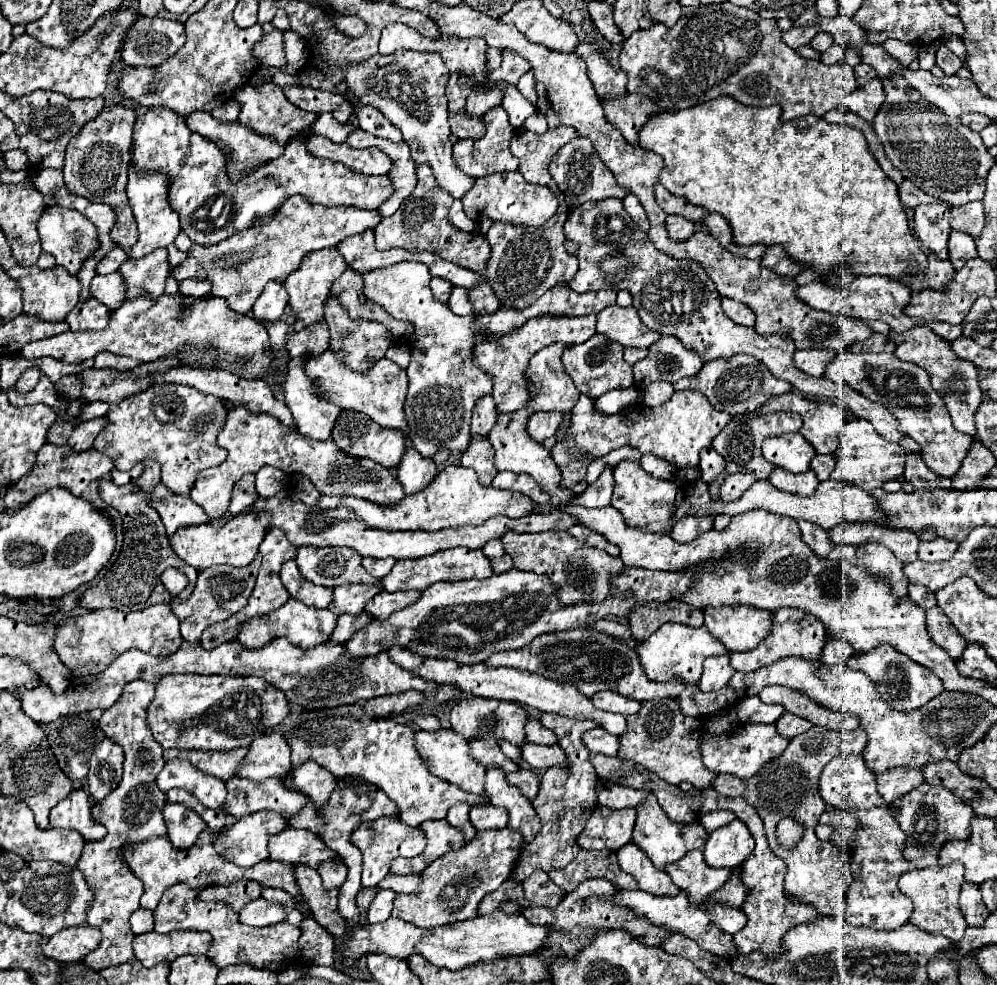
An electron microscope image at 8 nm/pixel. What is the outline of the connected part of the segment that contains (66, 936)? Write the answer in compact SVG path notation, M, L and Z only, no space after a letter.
M89 924L63 928L43 946L43 954L57 962L79 962L101 942L101 932Z

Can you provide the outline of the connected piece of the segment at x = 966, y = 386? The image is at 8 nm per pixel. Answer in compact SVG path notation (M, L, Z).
M925 326L911 328L900 335L891 330L891 338L895 340L895 356L899 360L911 362L929 374L933 388L941 394L941 398L947 404L947 410L953 418L955 430L969 434L969 436L975 436L975 410L981 404L977 366L971 366L971 362L963 362L961 358L955 358L951 344L947 340L939 338L933 330L929 330Z

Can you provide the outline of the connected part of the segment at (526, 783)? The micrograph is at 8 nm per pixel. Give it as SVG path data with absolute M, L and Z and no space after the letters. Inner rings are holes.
M519 768L519 770L511 772L511 774L507 774L507 782L511 786L517 786L519 792L523 796L527 796L529 800L533 800L537 796L537 792L539 792L537 774L533 770L529 770L529 768Z

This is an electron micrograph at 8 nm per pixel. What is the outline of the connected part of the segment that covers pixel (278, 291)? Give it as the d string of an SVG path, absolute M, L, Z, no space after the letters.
M269 282L253 306L253 314L261 322L277 322L287 306L287 292L281 282Z

